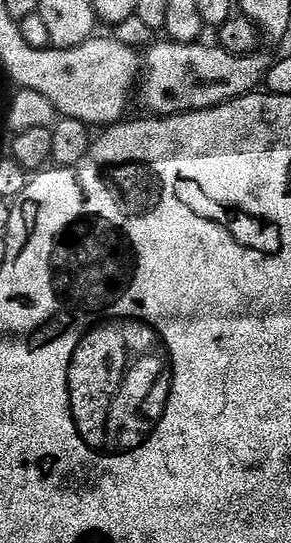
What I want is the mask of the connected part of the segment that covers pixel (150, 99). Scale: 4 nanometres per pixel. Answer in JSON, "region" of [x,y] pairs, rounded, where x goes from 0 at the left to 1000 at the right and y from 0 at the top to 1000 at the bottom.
{"region":[[[540,76],[495,96],[491,129],[478,138],[478,190],[502,197],[502,206],[540,215],[629,212],[639,204],[694,204],[715,197],[749,197],[756,190],[787,190],[825,175],[880,169],[900,158],[928,110],[893,98],[801,101],[749,83],[704,87],[691,79],[601,79]]]}

